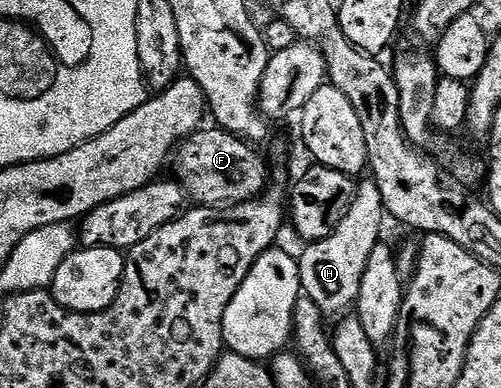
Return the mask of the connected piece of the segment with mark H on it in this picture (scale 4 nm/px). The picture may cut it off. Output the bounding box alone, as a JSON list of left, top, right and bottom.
[299,180,387,315]

